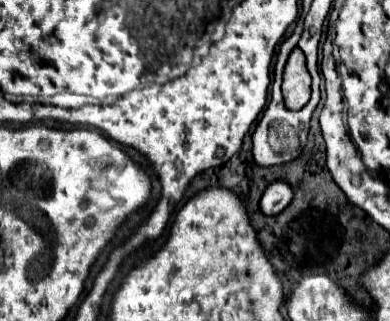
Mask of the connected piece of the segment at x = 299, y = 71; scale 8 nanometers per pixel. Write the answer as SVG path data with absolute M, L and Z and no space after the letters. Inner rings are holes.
M295 48L285 64L281 92L285 98L285 106L289 110L299 110L309 102L311 96L311 76L305 66L305 56L299 48Z

